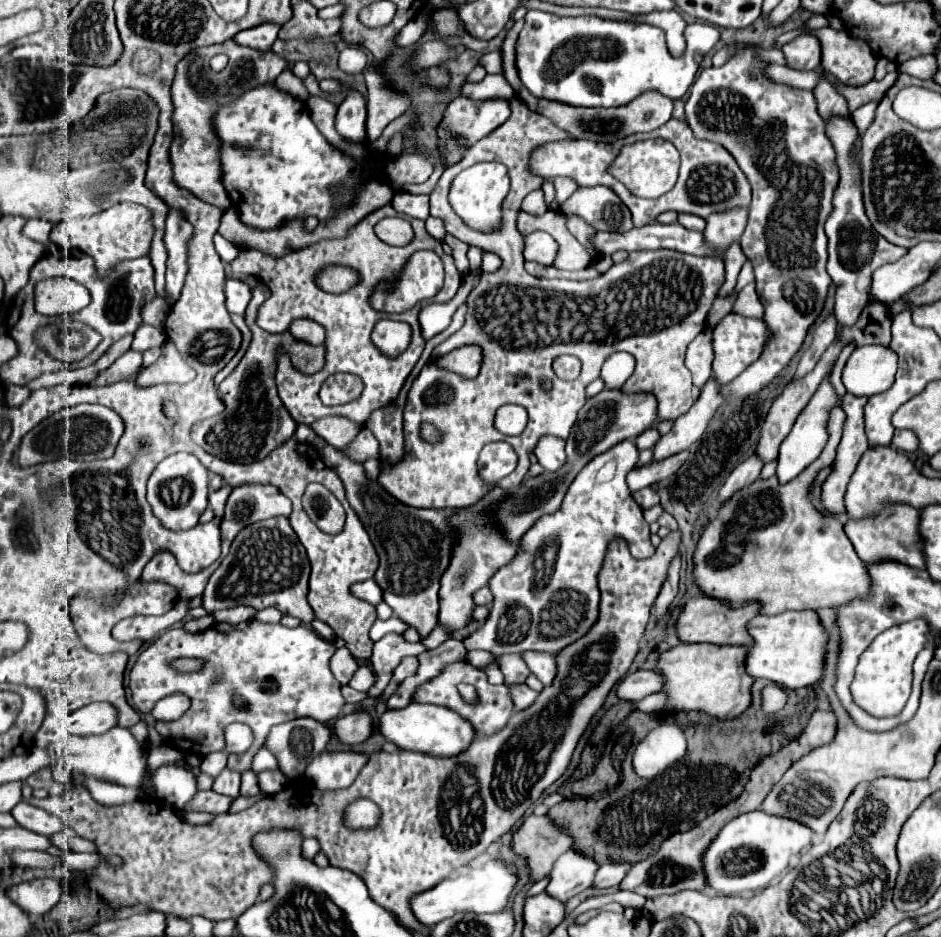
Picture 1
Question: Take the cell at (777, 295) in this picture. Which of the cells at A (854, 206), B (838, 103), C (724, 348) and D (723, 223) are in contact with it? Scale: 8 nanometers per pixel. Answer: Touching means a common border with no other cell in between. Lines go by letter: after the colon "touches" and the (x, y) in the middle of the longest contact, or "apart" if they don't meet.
A: touches (831, 201)
B: touches (816, 106)
C: touches (757, 357)
D: touches (745, 225)

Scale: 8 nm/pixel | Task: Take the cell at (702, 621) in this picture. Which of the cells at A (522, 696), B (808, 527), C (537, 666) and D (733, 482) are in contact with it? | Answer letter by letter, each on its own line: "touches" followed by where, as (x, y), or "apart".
A: apart
B: touches (731, 607)
C: apart
D: apart

